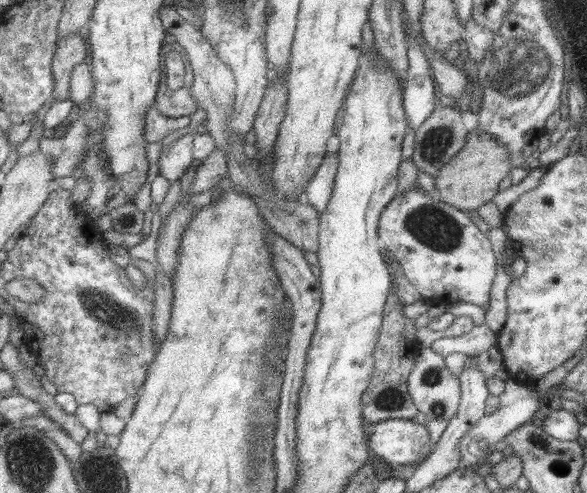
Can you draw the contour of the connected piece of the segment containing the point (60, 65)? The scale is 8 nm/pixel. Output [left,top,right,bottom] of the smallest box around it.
[53,32,89,103]

